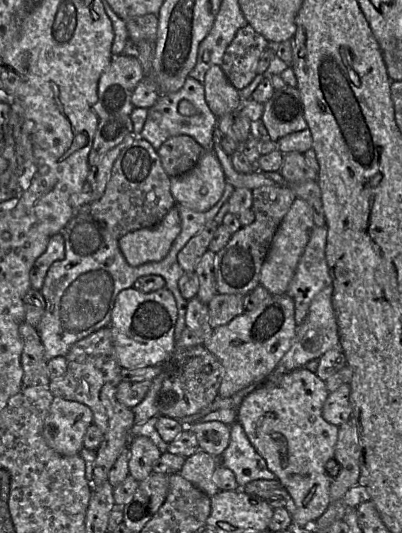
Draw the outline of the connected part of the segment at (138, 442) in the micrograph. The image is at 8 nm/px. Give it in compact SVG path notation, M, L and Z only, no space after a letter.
M146 436L133 437L129 445L129 475L138 482L152 474L153 464L163 454Z

